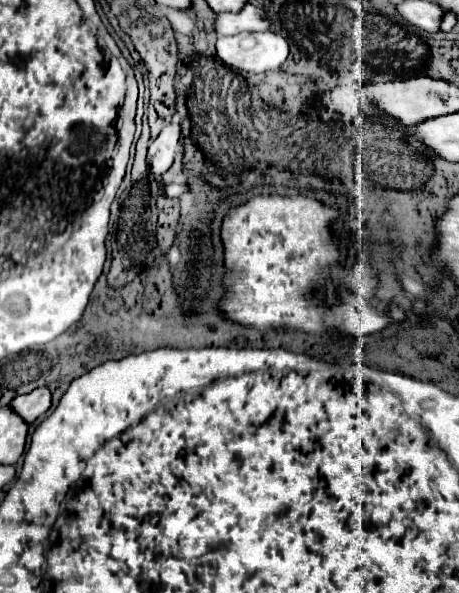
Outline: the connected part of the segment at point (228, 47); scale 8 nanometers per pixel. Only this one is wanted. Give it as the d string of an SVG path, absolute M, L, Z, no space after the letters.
M239 33L217 39L219 57L237 71L265 73L279 69L287 55L289 43L277 33Z

